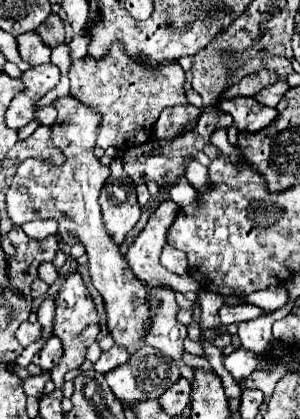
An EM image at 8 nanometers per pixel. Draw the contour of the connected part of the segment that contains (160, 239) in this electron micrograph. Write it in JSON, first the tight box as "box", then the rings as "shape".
{"box":[126,199,200,293],"shape":[[[168,199],[168,201],[164,201],[152,215],[150,215],[150,219],[148,219],[148,223],[146,223],[146,227],[142,229],[142,233],[136,237],[136,241],[128,247],[128,251],[126,251],[126,259],[128,259],[128,265],[130,265],[130,269],[134,271],[134,275],[140,279],[140,281],[146,281],[148,285],[168,285],[168,287],[172,287],[172,289],[176,289],[176,291],[180,291],[180,293],[188,293],[188,291],[194,291],[194,293],[198,293],[200,291],[200,285],[192,279],[190,281],[190,275],[172,275],[166,267],[162,267],[162,263],[160,263],[160,251],[162,251],[162,247],[166,245],[166,233],[170,231],[170,225],[174,223],[174,217],[178,215],[178,205],[172,201],[172,199]]]}

